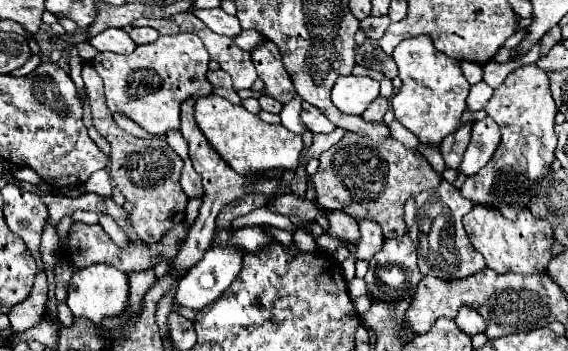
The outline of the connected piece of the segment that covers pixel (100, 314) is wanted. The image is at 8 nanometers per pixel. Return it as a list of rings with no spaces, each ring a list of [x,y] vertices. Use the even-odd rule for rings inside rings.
[[[91,264],[87,268],[79,268],[71,276],[65,304],[75,316],[83,316],[91,322],[101,322],[105,316],[121,314],[123,306],[127,306],[127,274],[107,264]]]

